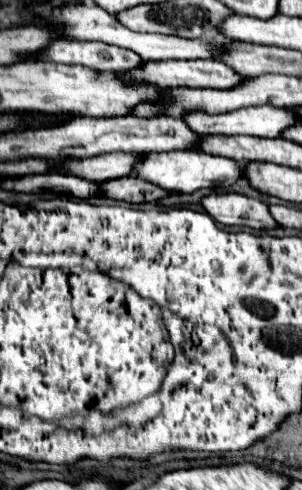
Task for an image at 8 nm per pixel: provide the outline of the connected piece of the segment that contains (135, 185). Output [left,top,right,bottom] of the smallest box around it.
[98,177,168,203]

